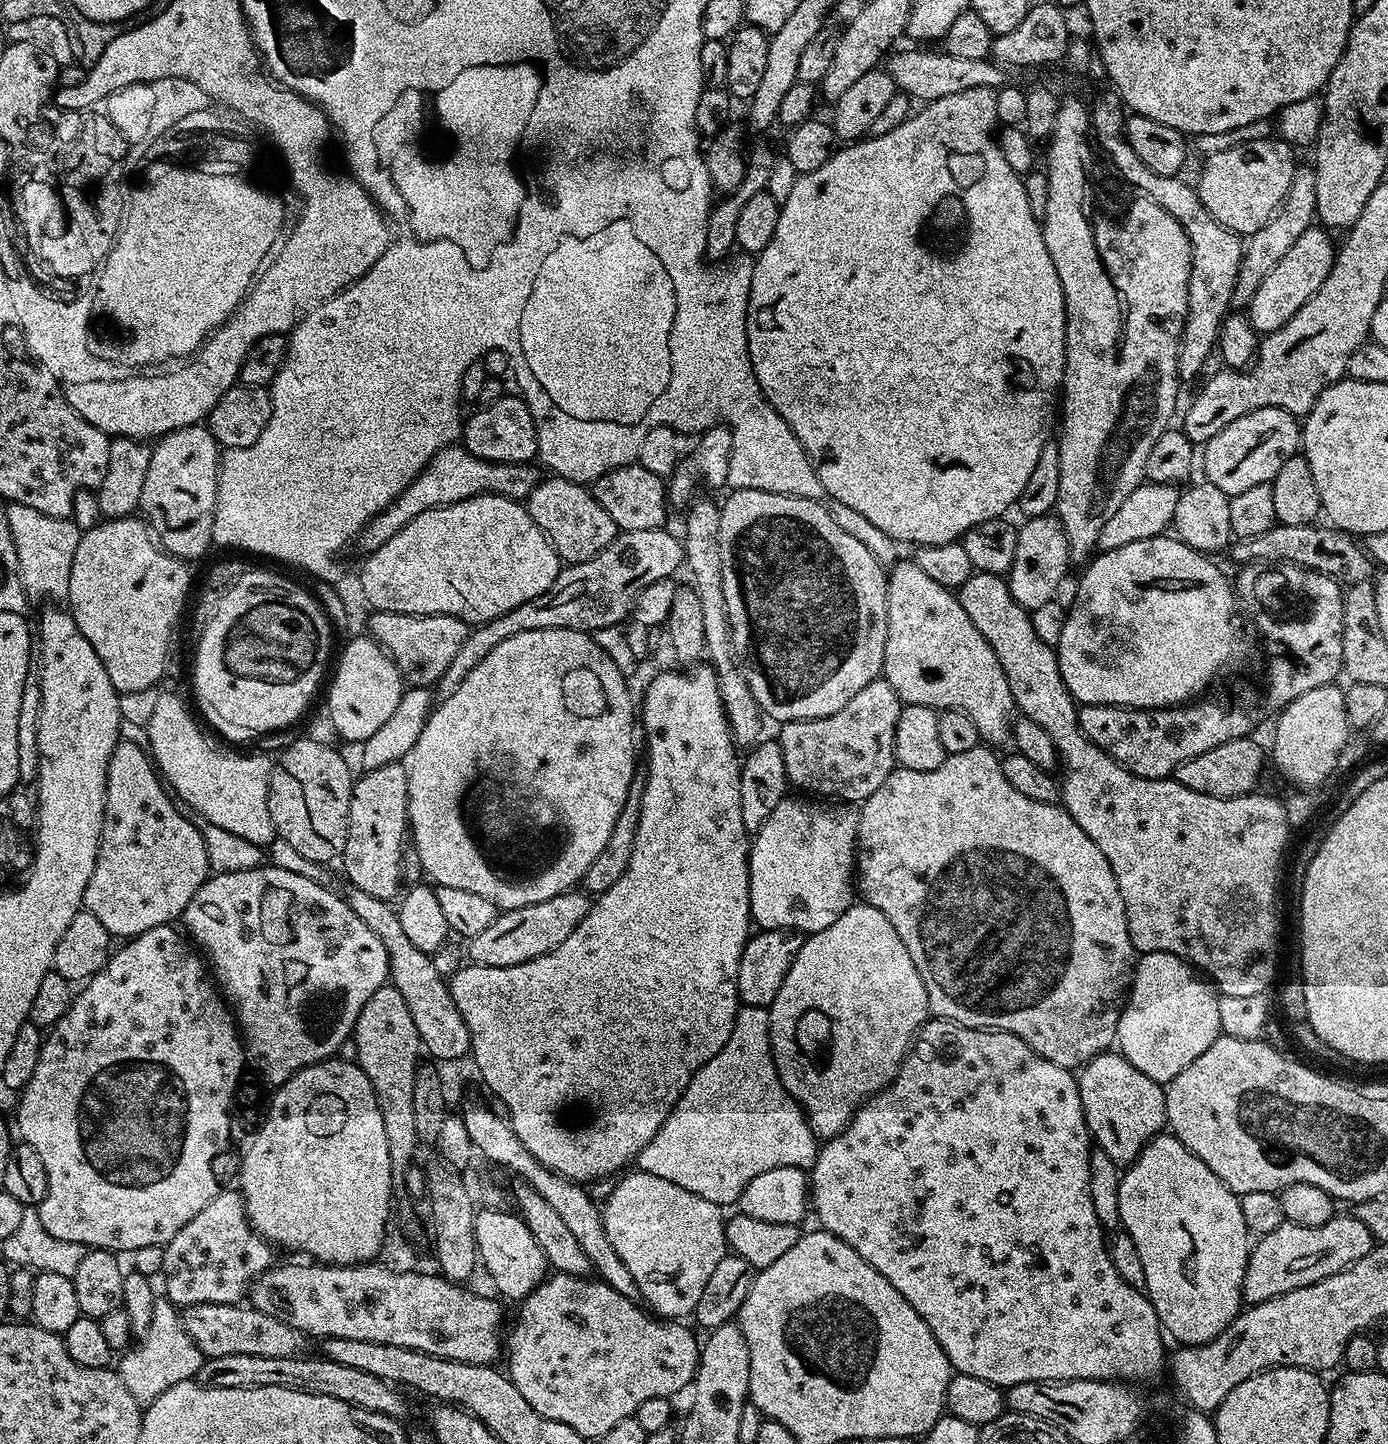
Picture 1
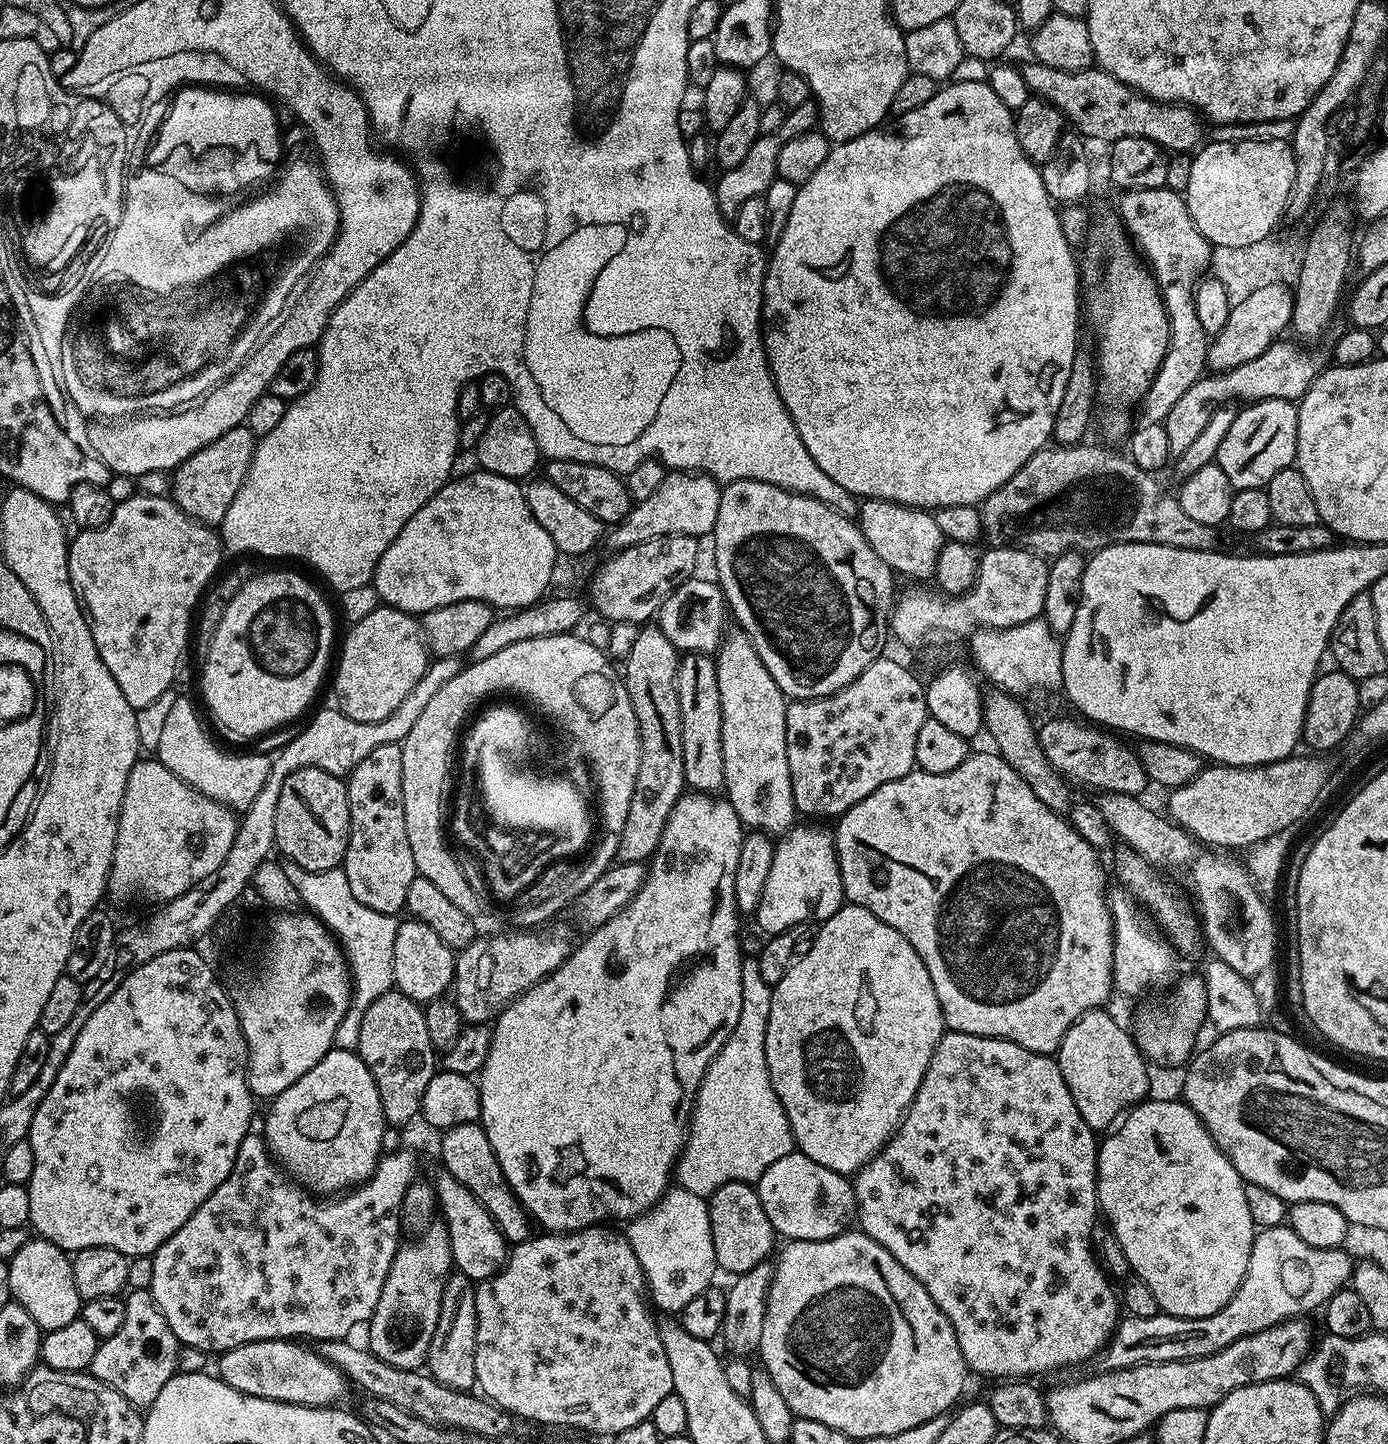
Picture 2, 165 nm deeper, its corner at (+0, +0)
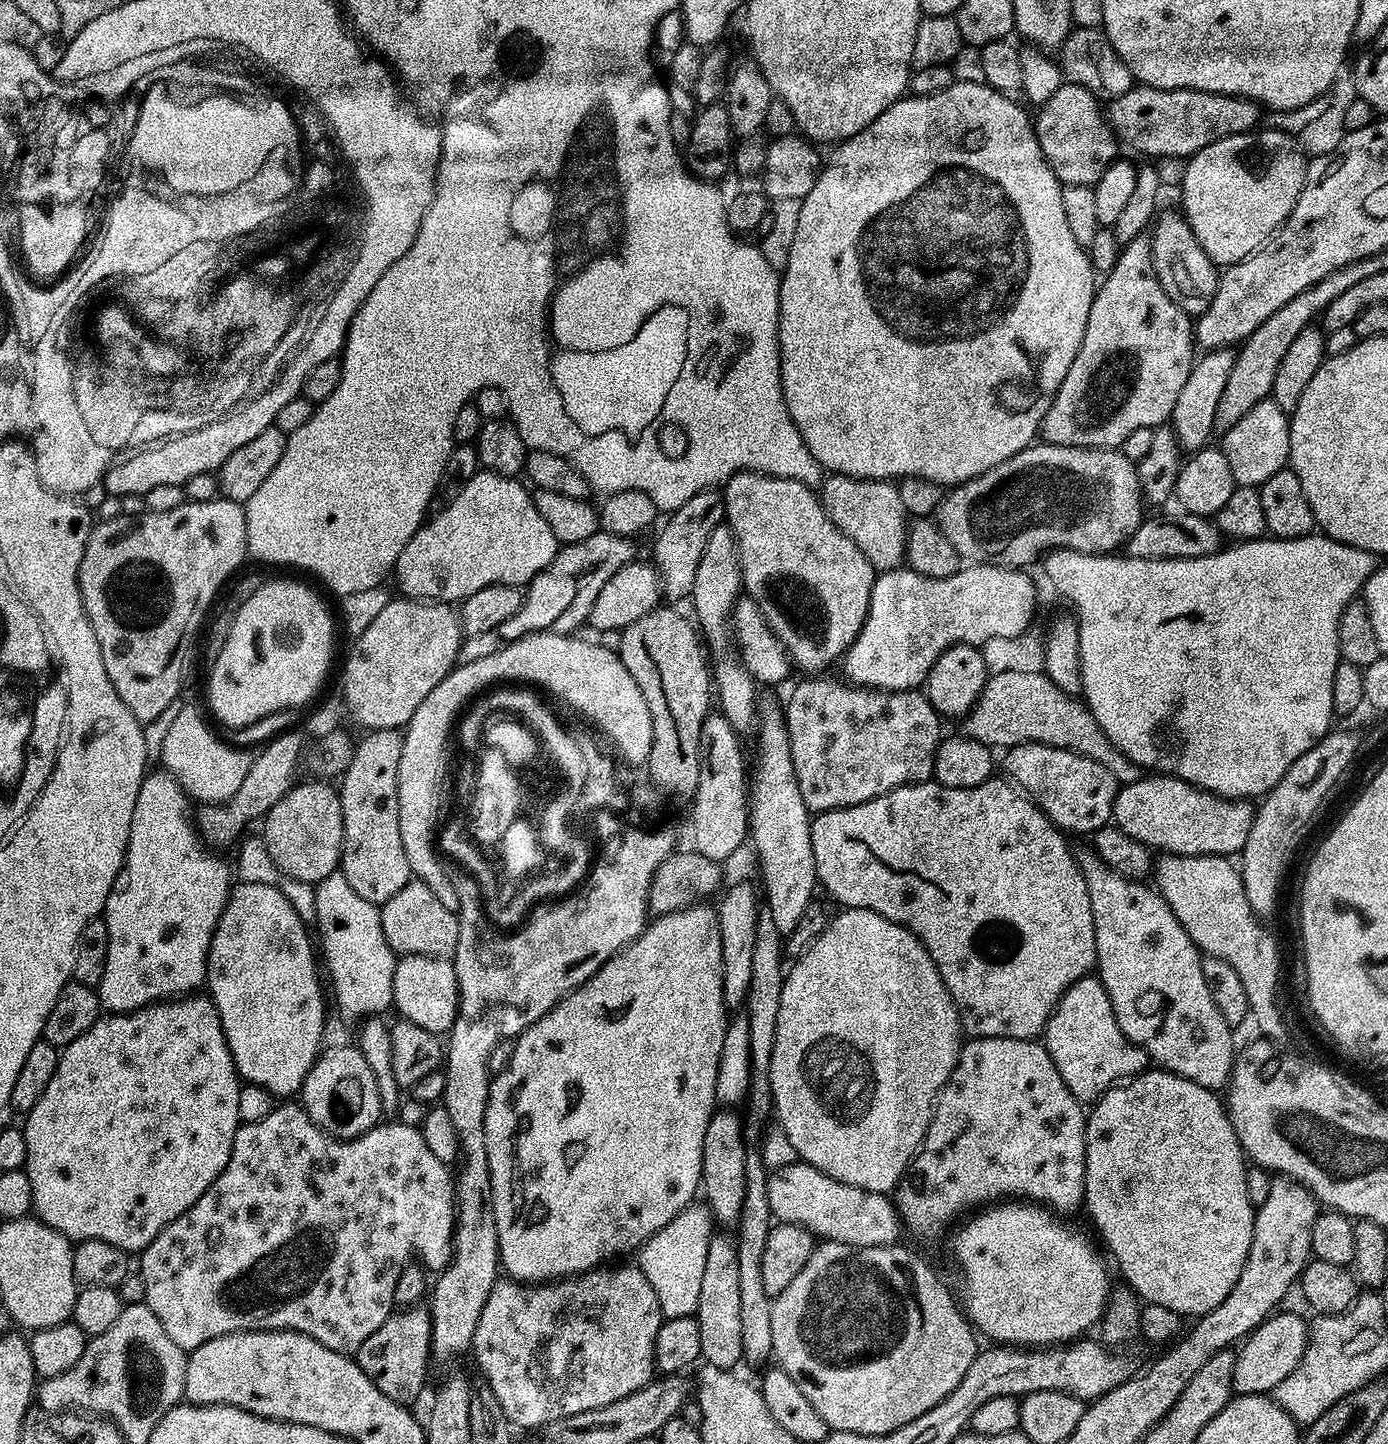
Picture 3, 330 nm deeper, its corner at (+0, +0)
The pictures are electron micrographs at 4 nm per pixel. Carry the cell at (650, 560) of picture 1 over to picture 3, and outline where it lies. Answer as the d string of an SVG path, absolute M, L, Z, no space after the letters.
M708 490L694 494L686 506L667 517L668 525L656 536L651 559L656 571L660 573L662 592L667 599L668 596L672 600L691 597L694 574L698 574L698 562L702 562L702 550L706 550L710 534L725 519L723 507L719 503L712 504L712 495Z

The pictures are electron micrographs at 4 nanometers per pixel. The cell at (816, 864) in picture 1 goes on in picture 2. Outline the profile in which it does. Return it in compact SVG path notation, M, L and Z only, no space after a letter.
M797 823L779 837L774 862L766 878L766 890L762 890L762 902L758 902L754 919L764 934L796 930L807 920L829 920L839 908L844 907L842 874L836 857L836 845L831 831L815 828L815 823Z

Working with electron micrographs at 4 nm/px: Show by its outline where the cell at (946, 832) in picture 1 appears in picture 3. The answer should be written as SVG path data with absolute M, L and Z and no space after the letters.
M993 778L969 788L951 788L935 782L907 784L849 808L821 812L813 819L810 830L819 887L832 892L833 898L844 904L840 906L845 909L865 908L874 914L882 914L882 918L901 924L906 931L916 935L935 962L960 1015L961 1029L969 1037L1005 1036L1015 1040L1036 1040L1048 1025L1048 1019L1052 1017L1056 1003L1063 998L1064 991L1096 968L1096 927L1090 906L1090 890L1086 890L1086 878L1076 862L1073 849L1068 849L1064 839L1065 833L1049 820L1035 800L1004 778Z

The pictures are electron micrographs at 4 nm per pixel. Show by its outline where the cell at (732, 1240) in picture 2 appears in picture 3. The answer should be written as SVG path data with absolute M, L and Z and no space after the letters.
M717 1110L706 1126L706 1142L702 1142L702 1196L717 1225L735 1225L742 1214L742 1198L746 1198L746 1154L744 1126L732 1110Z

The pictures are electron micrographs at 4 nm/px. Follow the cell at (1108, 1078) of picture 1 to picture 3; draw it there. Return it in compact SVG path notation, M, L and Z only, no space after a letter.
M1089 974L1071 984L1056 1003L1052 1017L1042 1033L1044 1049L1050 1054L1062 1082L1070 1086L1070 1094L1088 1106L1100 1099L1110 1088L1129 1078L1139 1076L1149 1067L1146 1053L1137 1044L1131 1044L1122 1034L1114 1018L1114 1006L1095 975Z

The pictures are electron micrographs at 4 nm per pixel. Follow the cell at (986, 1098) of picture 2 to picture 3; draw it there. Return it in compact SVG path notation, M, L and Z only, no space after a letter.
M982 1036L972 1038L961 1047L960 1057L954 1066L954 1070L950 1074L950 1078L944 1083L944 1089L940 1091L940 1095L936 1097L936 1107L932 1113L932 1121L924 1135L924 1143L922 1150L916 1153L916 1157L912 1159L912 1163L908 1166L908 1171L901 1178L900 1183L894 1189L894 1203L897 1212L900 1213L900 1218L905 1229L908 1228L920 1240L936 1240L944 1231L947 1233L953 1227L952 1219L959 1212L967 1213L969 1210L979 1209L981 1206L991 1206L997 1202L1008 1202L1013 1198L1023 1198L1025 1201L1041 1205L1057 1214L1065 1214L1064 1212L1072 1212L1076 1207L1081 1207L1084 1204L1084 1179L1086 1178L1086 1134L1084 1133L1084 1125L1086 1123L1086 1112L1080 1101L1074 1098L1074 1094L1070 1094L1070 1086L1066 1086L1066 1082L1062 1082L1062 1074L1058 1074L1058 1066L1054 1066L1054 1062L1050 1058L1048 1051L1044 1049L1043 1043L1036 1040L1015 1040L1014 1038L1006 1038L1005 1036Z

